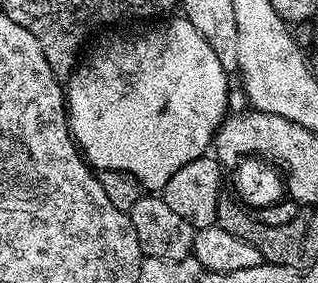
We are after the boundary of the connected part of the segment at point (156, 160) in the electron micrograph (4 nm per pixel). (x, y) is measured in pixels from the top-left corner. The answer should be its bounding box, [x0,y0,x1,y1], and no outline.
[65,18,229,192]

